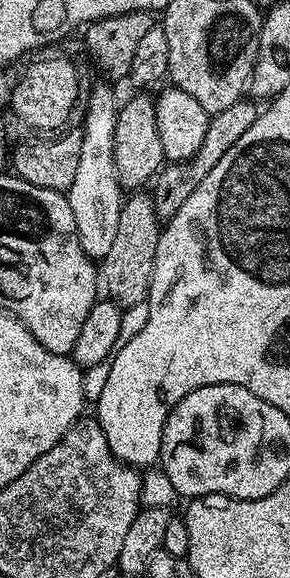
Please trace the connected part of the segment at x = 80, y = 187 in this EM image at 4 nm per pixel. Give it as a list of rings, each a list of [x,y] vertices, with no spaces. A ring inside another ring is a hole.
[[[104,84],[95,85],[91,89],[87,114],[81,122],[81,164],[77,167],[73,183],[65,191],[69,207],[73,207],[73,223],[77,223],[77,239],[81,243],[81,251],[85,251],[85,255],[93,259],[102,259],[109,255],[109,247],[113,244],[117,232],[117,219],[121,219],[121,207],[125,200],[115,166],[114,135],[119,105],[111,94],[111,85]]]

